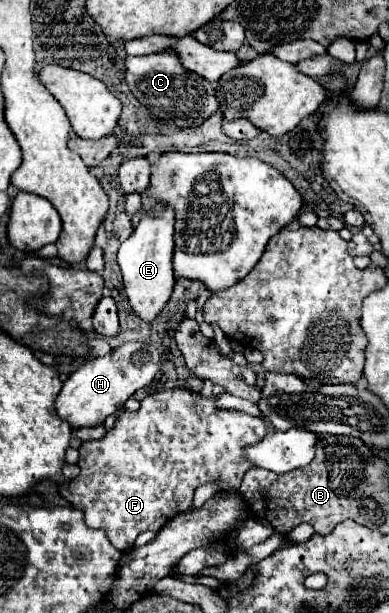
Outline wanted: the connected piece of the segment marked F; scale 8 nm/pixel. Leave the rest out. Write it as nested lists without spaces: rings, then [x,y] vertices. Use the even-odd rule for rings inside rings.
[[[171,388],[149,394],[143,398],[137,412],[125,410],[117,420],[117,426],[105,434],[103,440],[83,442],[79,448],[81,468],[79,476],[59,488],[61,496],[75,508],[85,512],[85,522],[91,528],[101,528],[111,544],[125,552],[131,550],[135,538],[145,532],[159,532],[167,520],[181,512],[187,512],[193,502],[193,492],[201,484],[217,482],[219,492],[239,492],[243,474],[251,468],[245,458],[245,448],[261,442],[267,436],[265,418],[255,418],[237,410],[219,410],[213,398],[203,398],[197,392],[189,394],[189,388]]]

